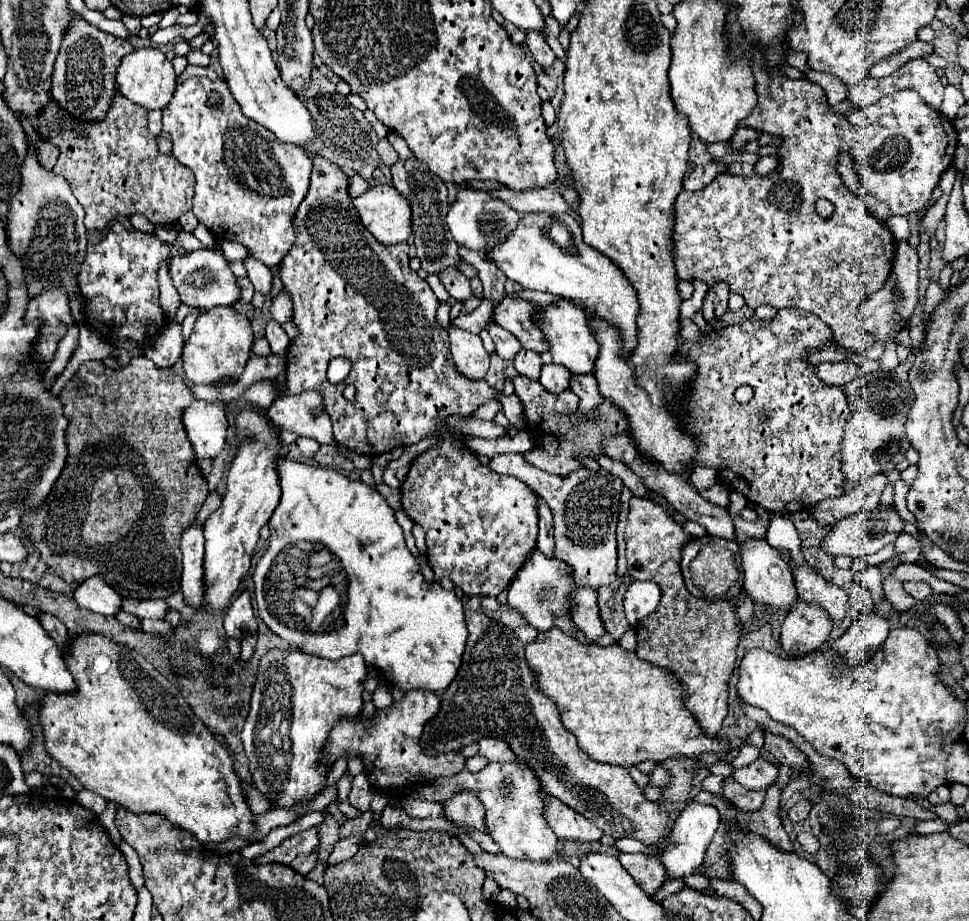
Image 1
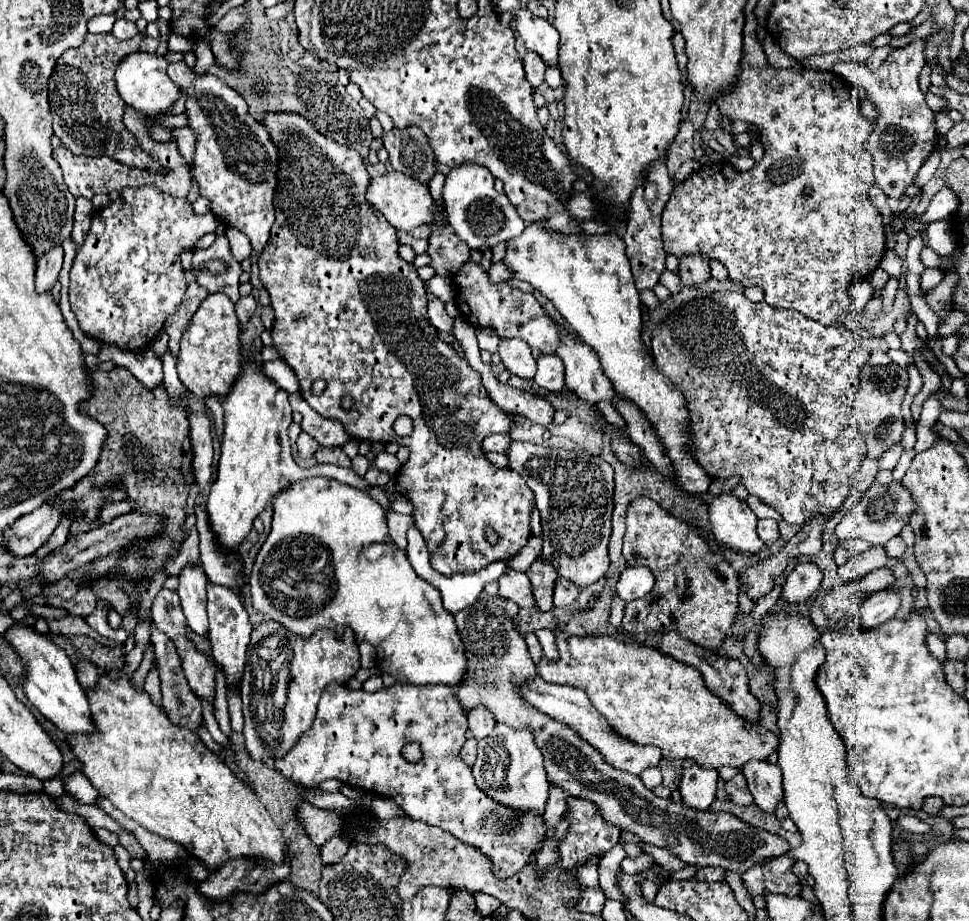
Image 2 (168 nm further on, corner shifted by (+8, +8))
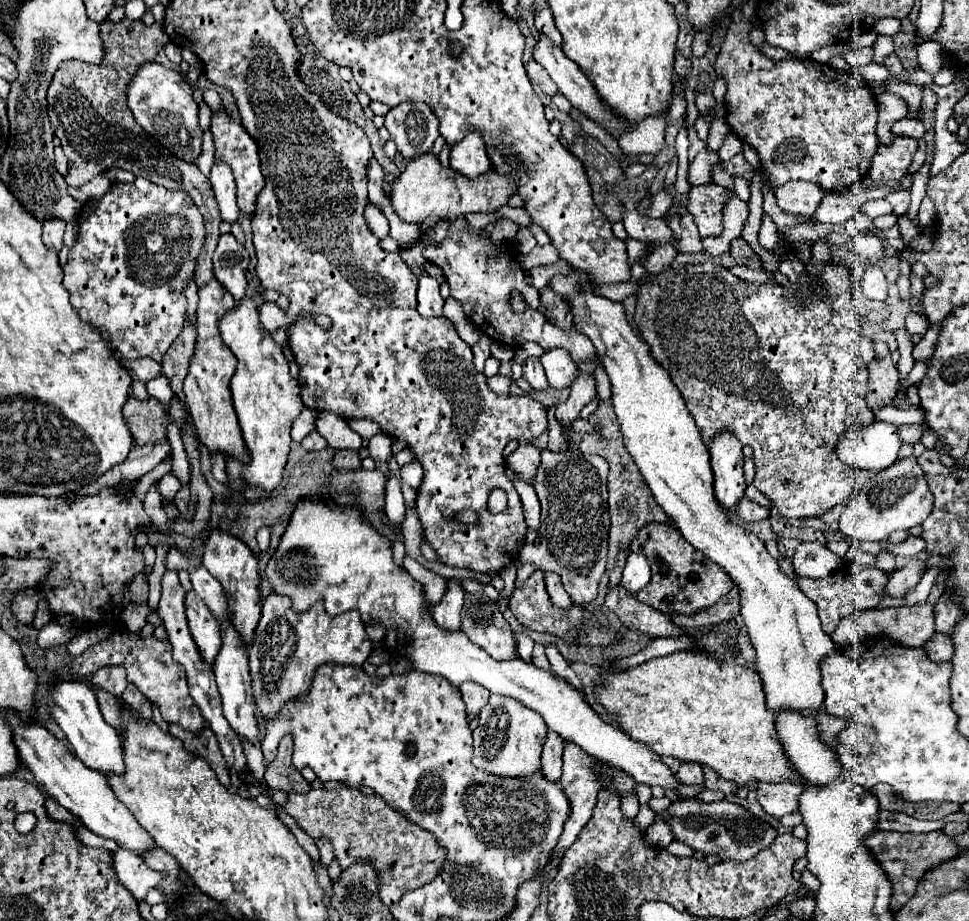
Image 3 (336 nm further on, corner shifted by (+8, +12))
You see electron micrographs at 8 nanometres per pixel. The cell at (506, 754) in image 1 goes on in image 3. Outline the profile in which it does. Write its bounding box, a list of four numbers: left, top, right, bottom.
[459,682,489,718]

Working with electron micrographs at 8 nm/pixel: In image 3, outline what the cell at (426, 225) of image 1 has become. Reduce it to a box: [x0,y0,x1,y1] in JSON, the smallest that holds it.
[385,102,439,162]

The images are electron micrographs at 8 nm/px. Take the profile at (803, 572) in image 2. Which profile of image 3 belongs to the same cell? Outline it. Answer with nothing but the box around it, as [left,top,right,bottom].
[793,542,841,578]

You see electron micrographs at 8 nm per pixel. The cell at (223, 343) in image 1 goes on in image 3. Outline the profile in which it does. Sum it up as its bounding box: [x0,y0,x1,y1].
[183,278,247,460]

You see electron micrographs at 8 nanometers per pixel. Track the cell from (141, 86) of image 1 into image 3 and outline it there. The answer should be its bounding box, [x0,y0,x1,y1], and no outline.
[127,62,201,162]

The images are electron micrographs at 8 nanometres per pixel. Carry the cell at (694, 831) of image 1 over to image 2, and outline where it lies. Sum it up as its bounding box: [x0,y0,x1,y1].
[681,766,719,810]

